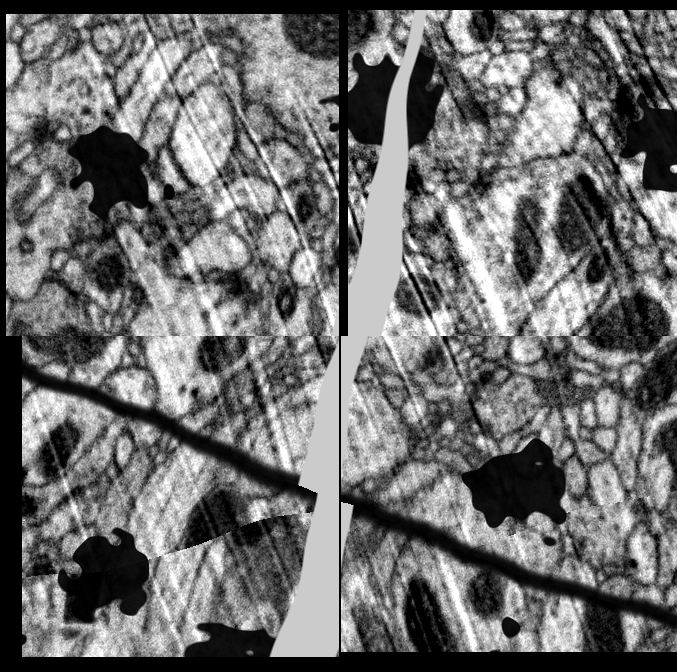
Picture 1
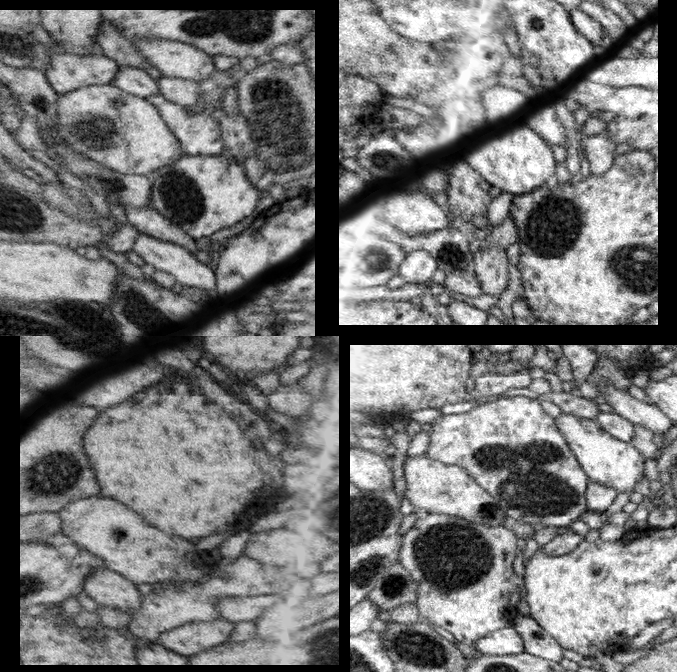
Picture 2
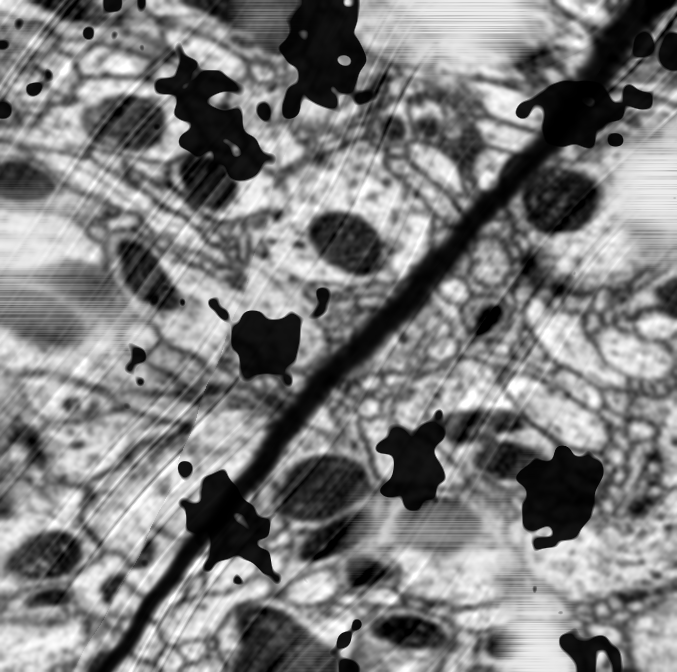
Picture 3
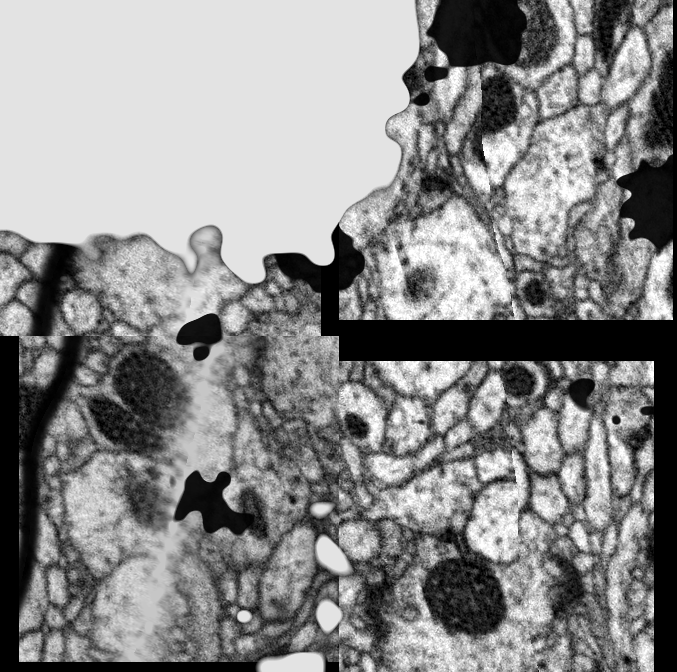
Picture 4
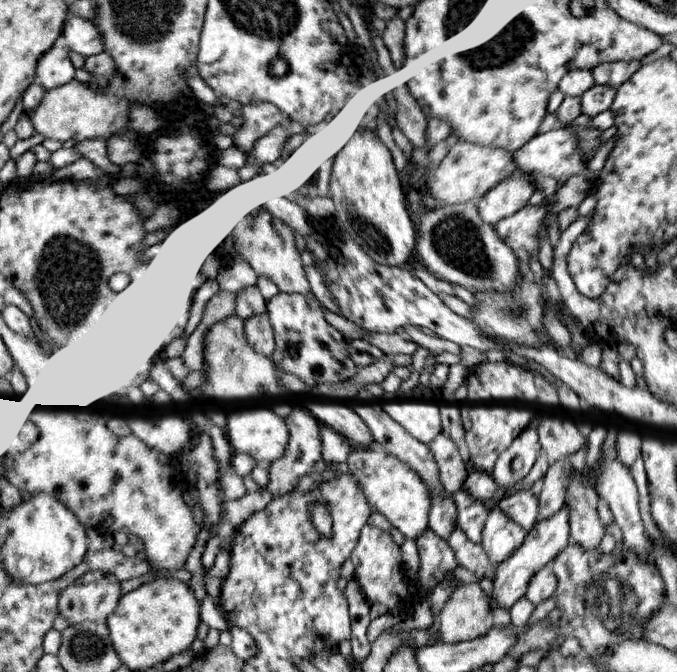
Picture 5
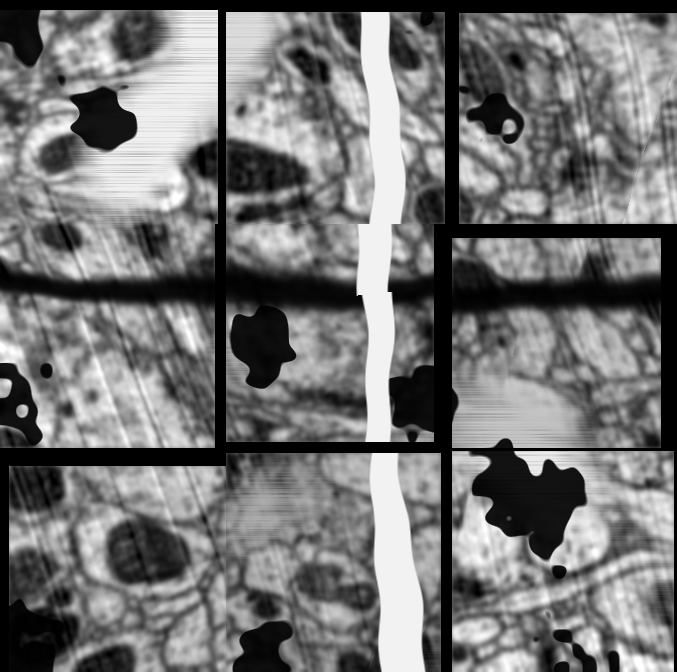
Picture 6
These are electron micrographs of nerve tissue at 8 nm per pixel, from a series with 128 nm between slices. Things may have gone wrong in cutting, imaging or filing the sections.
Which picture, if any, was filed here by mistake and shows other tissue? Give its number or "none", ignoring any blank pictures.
5

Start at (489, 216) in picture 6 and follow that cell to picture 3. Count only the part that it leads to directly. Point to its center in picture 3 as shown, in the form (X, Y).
(487, 170)

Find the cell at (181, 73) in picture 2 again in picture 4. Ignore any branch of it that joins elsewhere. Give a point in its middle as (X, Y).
(633, 61)

